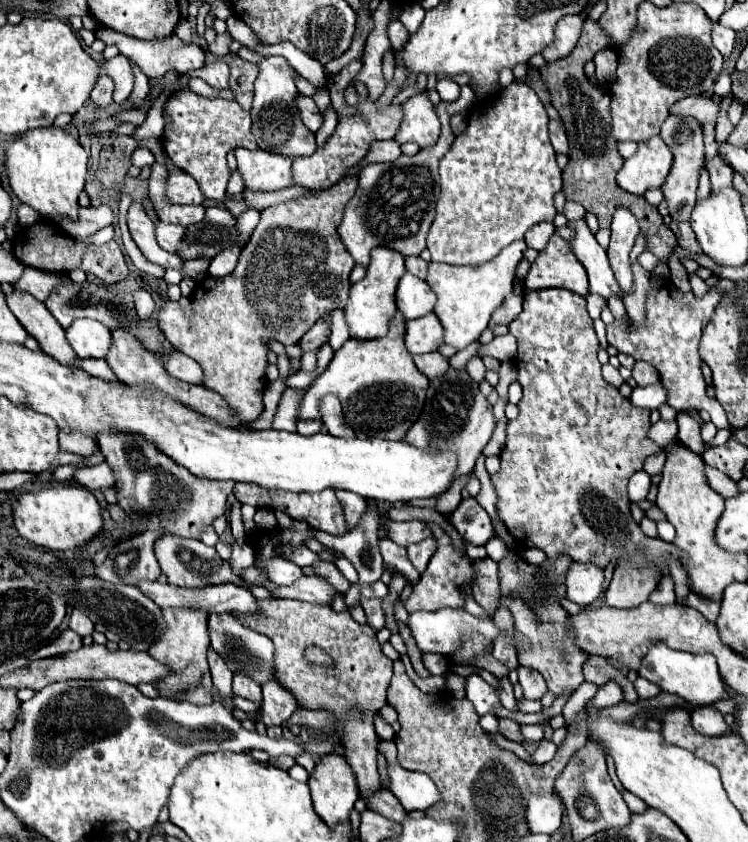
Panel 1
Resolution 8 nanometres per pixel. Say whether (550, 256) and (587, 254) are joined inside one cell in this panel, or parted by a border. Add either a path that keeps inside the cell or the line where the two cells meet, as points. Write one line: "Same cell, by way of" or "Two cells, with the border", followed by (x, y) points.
Two cells, with the border (569, 242), (569, 245), (573, 250), (573, 255), (575, 255), (575, 257), (581, 262), (581, 265), (583, 265), (585, 271), (587, 272), (590, 292)

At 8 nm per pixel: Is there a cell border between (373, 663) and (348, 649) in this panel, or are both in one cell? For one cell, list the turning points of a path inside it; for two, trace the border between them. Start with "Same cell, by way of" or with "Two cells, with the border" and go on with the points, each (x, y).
Same cell, by way of (362, 651)

